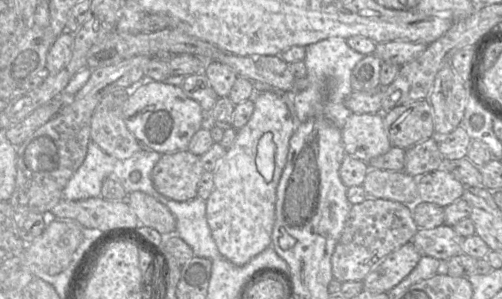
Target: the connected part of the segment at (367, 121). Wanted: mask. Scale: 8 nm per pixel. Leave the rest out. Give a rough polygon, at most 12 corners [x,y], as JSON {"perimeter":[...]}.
{"perimeter":[[352,113],[346,155],[368,163],[392,148],[383,114]]}

